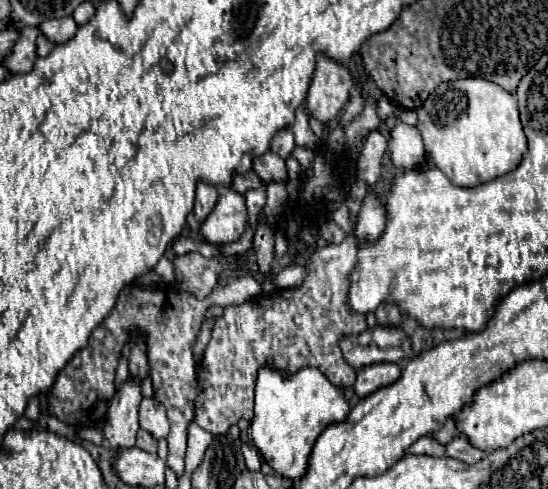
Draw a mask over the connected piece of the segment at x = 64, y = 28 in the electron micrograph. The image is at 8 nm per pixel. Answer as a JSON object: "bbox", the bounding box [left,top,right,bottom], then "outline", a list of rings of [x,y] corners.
{"bbox":[40,16,76,44],"outline":[[[64,16],[64,18],[54,18],[54,20],[46,20],[40,24],[42,34],[52,40],[54,44],[62,44],[66,40],[70,40],[70,36],[74,36],[76,32],[76,22],[72,16]]]}

